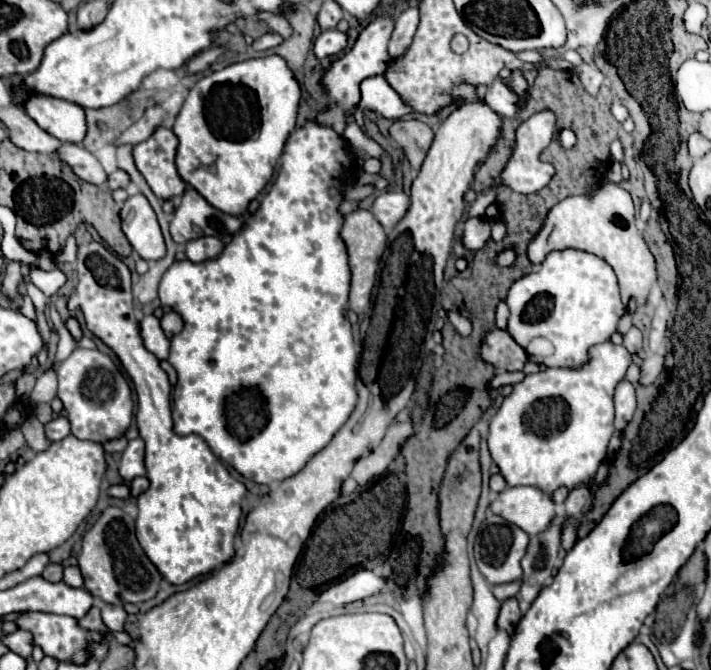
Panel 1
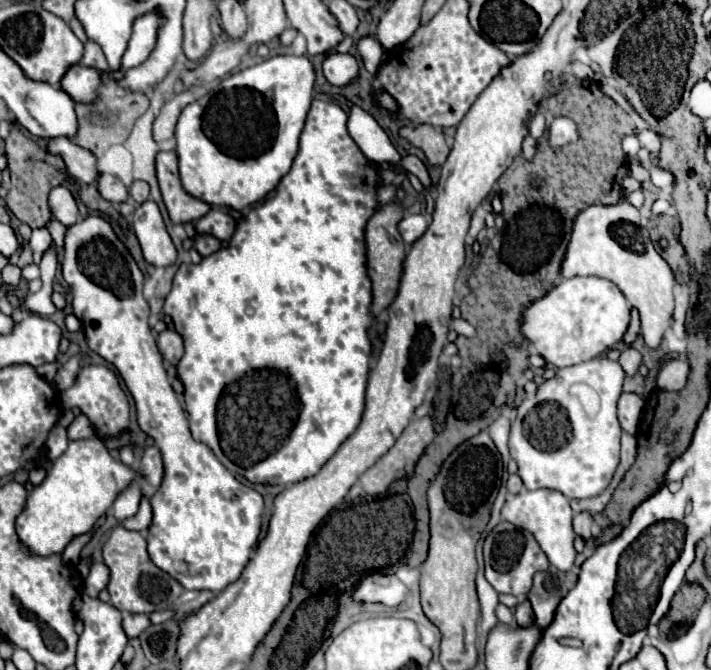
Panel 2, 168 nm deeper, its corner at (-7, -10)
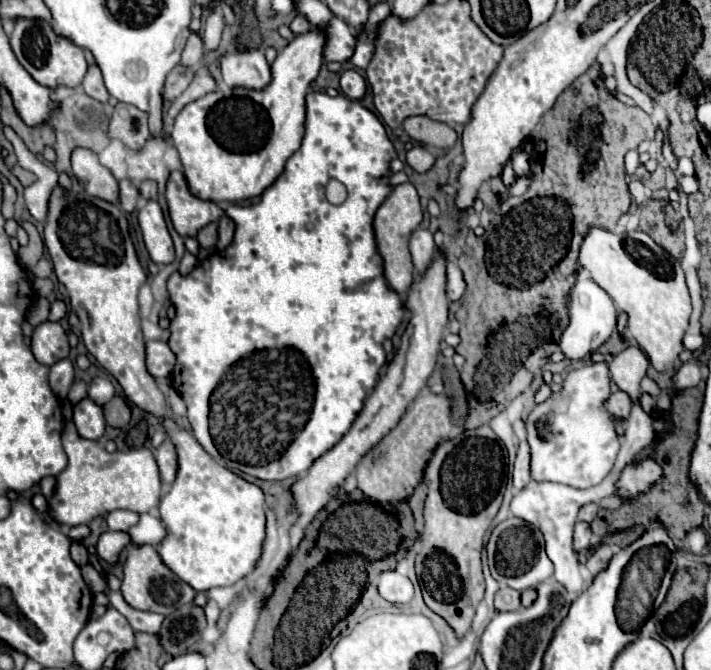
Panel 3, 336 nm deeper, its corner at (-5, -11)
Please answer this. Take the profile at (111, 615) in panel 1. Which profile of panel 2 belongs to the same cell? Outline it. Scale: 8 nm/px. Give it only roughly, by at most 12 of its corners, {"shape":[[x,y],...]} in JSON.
{"shape":[[124,613],[124,631],[138,637],[150,627],[148,615]]}

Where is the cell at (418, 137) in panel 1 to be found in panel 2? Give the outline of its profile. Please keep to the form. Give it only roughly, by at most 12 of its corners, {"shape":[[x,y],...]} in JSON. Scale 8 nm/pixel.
{"shape":[[404,125],[400,135],[426,153],[430,165],[446,161],[448,145],[432,125]]}

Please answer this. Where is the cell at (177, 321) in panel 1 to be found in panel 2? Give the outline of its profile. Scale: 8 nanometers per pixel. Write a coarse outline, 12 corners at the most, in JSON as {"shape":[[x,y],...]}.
{"shape":[[162,331],[156,343],[162,359],[176,365],[184,355],[176,331]]}

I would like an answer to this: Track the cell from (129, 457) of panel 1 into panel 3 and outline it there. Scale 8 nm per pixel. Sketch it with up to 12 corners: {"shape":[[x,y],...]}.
{"shape":[[164,440],[154,458],[164,488],[176,478],[176,452]]}

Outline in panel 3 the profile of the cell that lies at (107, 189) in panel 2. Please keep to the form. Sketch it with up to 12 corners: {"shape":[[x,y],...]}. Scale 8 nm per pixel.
{"shape":[[130,180],[118,182],[120,208],[132,212],[138,188]]}

